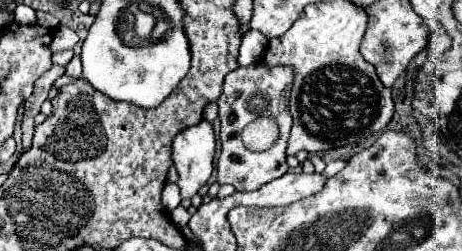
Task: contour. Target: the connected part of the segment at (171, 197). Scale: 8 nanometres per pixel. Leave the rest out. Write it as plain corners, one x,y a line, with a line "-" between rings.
166,183
164,191
162,191
162,205
166,211
172,211
180,205
182,197
180,197
180,189
176,183

